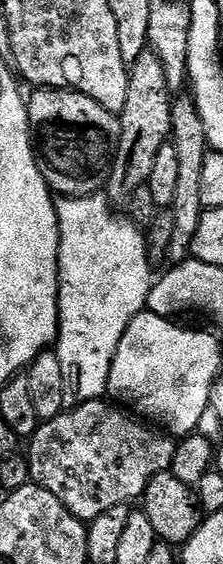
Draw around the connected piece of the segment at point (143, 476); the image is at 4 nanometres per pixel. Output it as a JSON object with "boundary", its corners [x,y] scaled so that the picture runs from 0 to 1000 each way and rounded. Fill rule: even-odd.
{"boundary":[[[372,709],[341,725],[291,727],[251,741],[211,743],[126,782],[130,796],[117,812],[130,821],[139,855],[188,867],[224,867],[332,917],[408,924],[457,917],[475,902],[592,895],[641,879],[655,860],[695,842],[767,837],[794,784],[695,759],[664,759],[587,734],[538,732],[480,709]]]}

